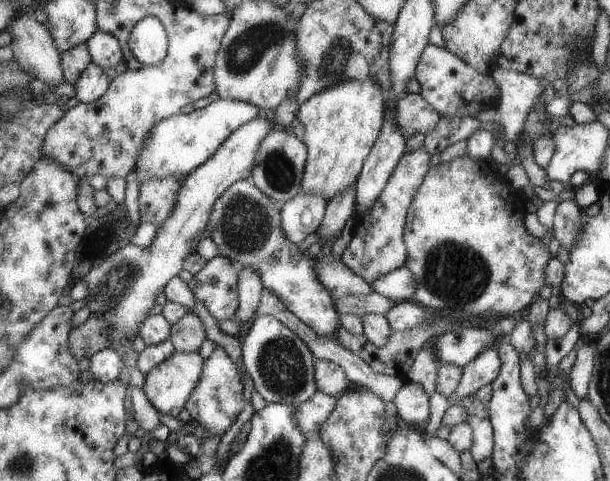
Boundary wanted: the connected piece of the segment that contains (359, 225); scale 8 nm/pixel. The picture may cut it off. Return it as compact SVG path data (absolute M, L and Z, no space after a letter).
M424 145L412 152L404 151L388 177L386 185L382 187L378 199L368 209L368 213L357 219L353 218L351 239L340 257L342 257L342 263L352 273L360 275L368 284L384 273L405 266L406 249L403 243L403 228L406 211L416 196L417 190L421 188L420 183L422 179L425 179L424 175L429 172L428 163L434 162L428 161L428 155Z

